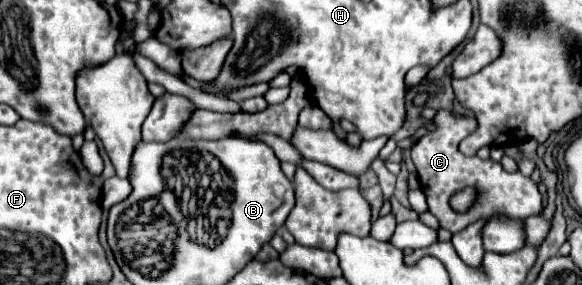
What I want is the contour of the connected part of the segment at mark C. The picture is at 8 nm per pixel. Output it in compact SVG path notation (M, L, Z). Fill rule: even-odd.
M440 109L434 123L436 123L436 129L426 133L412 147L412 161L414 161L418 177L420 177L420 187L426 193L430 213L438 217L440 227L444 227L452 233L458 233L466 225L474 223L476 219L494 215L494 213L504 213L508 217L530 217L530 215L542 213L542 209L544 209L542 195L538 191L538 185L530 177L524 177L522 173L508 173L496 161L482 161L480 157L466 157L458 151L460 141L476 129L474 117L462 117L452 111ZM466 187L476 189L476 199L474 199L474 205L470 207L470 211L458 213L452 209L450 197L458 191L464 191Z

